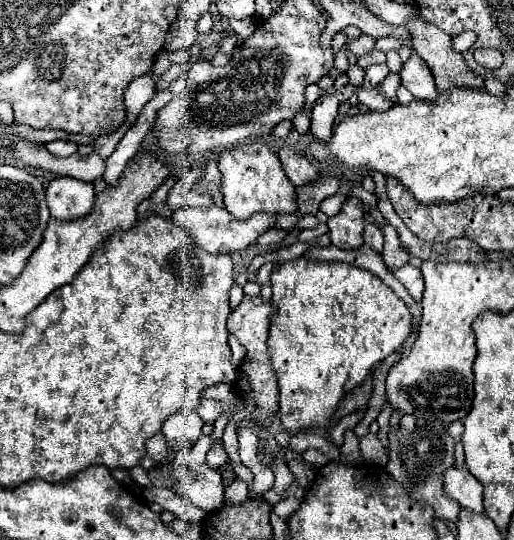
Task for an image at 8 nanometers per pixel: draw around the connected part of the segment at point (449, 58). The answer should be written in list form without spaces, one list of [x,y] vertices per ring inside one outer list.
[[[422,17],[410,19],[410,23],[406,23],[406,27],[410,27],[410,35],[414,37],[412,49],[428,63],[428,67],[436,79],[438,91],[446,91],[448,87],[454,87],[454,85],[456,87],[470,87],[470,89],[484,89],[484,79],[470,71],[462,53],[456,53],[452,49],[452,37],[450,35],[446,35],[442,29],[434,27],[432,23],[426,23]]]

